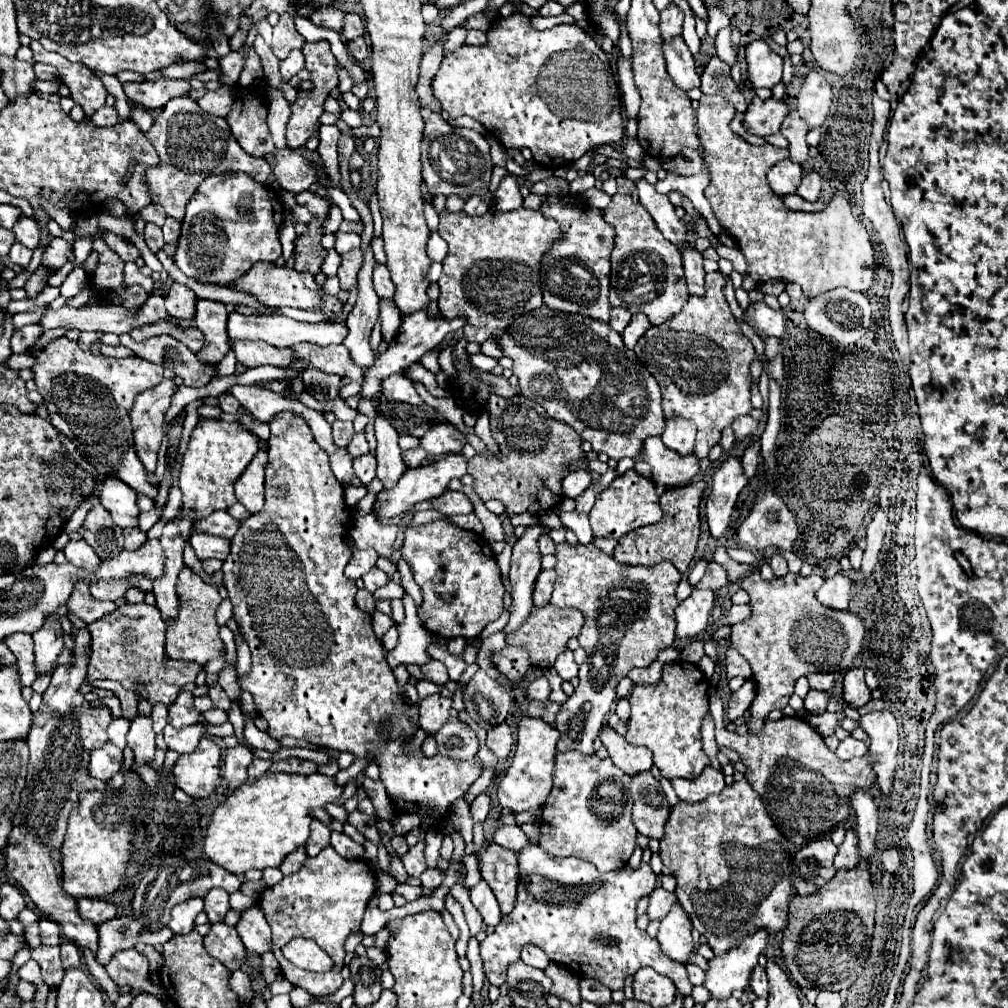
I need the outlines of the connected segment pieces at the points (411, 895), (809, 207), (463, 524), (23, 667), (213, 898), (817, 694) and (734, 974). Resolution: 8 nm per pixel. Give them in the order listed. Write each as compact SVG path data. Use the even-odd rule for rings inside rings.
M402 883L402 885L396 885L396 889L392 893L394 895L402 895L406 901L414 901L414 899L420 897L420 887L412 887L412 885Z
M786 195L786 197L782 197L782 201L784 201L784 205L788 207L788 209L792 209L792 211L820 211L820 209L824 209L824 205L820 203L820 201L816 201L816 203L810 203L810 201L804 201L800 195Z
M468 513L468 515L458 515L458 517L446 517L446 521L450 521L450 523L454 523L463 529L474 531L478 534L483 532L482 523L474 513Z
M16 633L16 635L8 635L8 639L4 639L4 643L10 647L10 651L18 657L18 675L20 675L20 683L22 685L32 685L34 679L38 677L36 669L34 669L34 643L32 643L32 635L30 633Z
M212 889L208 891L208 895L204 897L204 911L210 919L210 923L216 923L216 921L222 921L224 915L228 913L230 909L230 903L228 903L228 893L224 889Z
M810 689L808 695L806 695L806 699L804 699L804 707L806 707L812 715L818 715L818 713L824 713L824 711L826 711L828 701L830 701L830 695L828 695L828 693Z
M758 931L742 941L740 947L726 951L724 955L712 957L706 969L704 987L712 999L728 999L732 991L744 989L750 981L750 971L758 963L758 955L768 943L768 933Z

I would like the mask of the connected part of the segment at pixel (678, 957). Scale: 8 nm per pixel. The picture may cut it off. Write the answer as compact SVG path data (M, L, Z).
M680 903L672 905L672 911L660 921L658 929L658 943L662 951L680 963L686 963L692 955L692 923L688 913L682 909Z

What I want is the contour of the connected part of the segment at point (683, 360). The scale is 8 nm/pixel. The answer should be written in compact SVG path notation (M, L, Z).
M720 271L706 273L706 295L690 297L680 313L660 327L650 327L636 343L634 353L654 375L662 391L666 419L684 417L698 427L694 452L702 459L720 441L724 427L752 411L750 363L754 345L740 331L724 297L726 277Z

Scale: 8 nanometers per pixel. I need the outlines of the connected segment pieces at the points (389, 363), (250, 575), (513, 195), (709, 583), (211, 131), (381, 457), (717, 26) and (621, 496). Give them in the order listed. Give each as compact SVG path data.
M418 311L418 313L412 313L412 315L402 317L402 327L400 327L400 335L398 335L396 343L394 343L392 347L388 347L386 353L378 355L376 361L374 361L374 365L372 365L368 371L364 371L362 391L360 391L358 395L350 397L350 399L346 401L346 405L352 407L352 409L356 409L362 399L374 399L376 393L380 393L380 389L382 389L382 379L386 379L386 377L392 375L392 373L404 373L406 367L410 367L412 363L418 363L420 357L422 357L426 351L430 351L432 347L436 347L436 343L440 343L450 331L458 331L458 329L462 329L464 325L466 325L466 319L464 319L464 317L456 317L456 319L452 319L452 321L450 321L450 319L444 319L444 317L432 319L432 317L428 317L424 311Z
M278 413L278 417L270 423L270 439L268 439L268 467L266 467L266 505L260 513L256 515L250 515L248 519L240 521L240 527L238 527L238 533L232 537L230 541L230 553L222 565L222 571L224 571L224 585L228 589L228 597L234 605L234 617L238 621L238 627L246 639L246 643L250 645L250 651L252 651L252 669L250 673L246 675L240 675L238 677L238 685L240 689L246 689L252 693L254 697L254 703L258 707L258 713L268 721L268 735L274 737L274 739L282 739L284 735L290 735L290 737L302 737L314 745L320 745L320 747L330 747L330 749L338 749L338 751L350 751L354 753L356 757L362 757L366 753L370 753L378 765L380 765L380 779L388 791L388 797L394 801L394 803L410 803L410 809L408 813L418 813L420 817L430 817L434 821L440 821L446 817L450 805L462 797L468 787L478 779L478 775L482 773L482 767L476 765L472 759L470 761L460 761L460 759L450 759L450 757L444 757L444 755L434 755L434 757L426 757L422 751L418 753L412 753L412 755L406 755L402 751L402 743L414 735L414 731L418 729L418 707L416 705L408 705L402 695L400 695L400 689L396 685L396 679L394 679L394 673L392 669L388 667L386 663L386 651L384 647L380 645L380 641L376 639L376 633L372 631L372 617L364 611L360 611L356 607L356 583L352 579L348 579L344 575L344 567L348 565L350 561L350 547L346 545L344 537L346 537L346 531L348 531L348 525L352 521L352 511L350 507L344 503L344 487L342 483L334 477L332 469L330 469L330 463L328 463L328 455L326 451L322 451L322 447L316 443L314 435L312 435L312 429L308 427L308 423L294 415L294 413Z
M508 173L508 175L500 181L500 185L498 185L496 193L494 193L494 207L496 207L498 211L514 211L514 209L522 207L522 199L524 199L524 197L522 197L522 193L520 193L518 177L512 175L512 173Z
M712 561L712 563L708 563L704 577L700 579L700 583L696 583L696 587L698 589L712 589L712 591L716 591L716 589L720 589L726 583L728 583L728 571L722 565Z
M190 97L170 99L160 111L160 115L156 117L146 137L154 145L160 157L160 163L150 167L144 175L146 185L148 185L148 195L152 197L152 203L162 205L166 215L174 217L176 221L184 219L188 201L192 199L198 185L208 175L242 171L242 173L248 173L254 181L266 183L268 173L270 173L270 165L266 163L266 159L256 159L254 155L248 155L236 143L226 119L214 117L202 111L198 103Z
M380 415L376 417L374 431L376 431L376 439L378 439L378 447L376 447L376 459L378 459L376 477L382 481L384 489L392 489L398 483L400 475L408 469L404 465L404 461L402 461L402 455L400 455L402 449L398 447L398 433Z
M710 5L706 7L708 11L708 35L714 39L716 33L722 29L722 27L730 27L730 17L724 13L724 9L720 5Z
M630 469L624 475L618 475L610 487L606 487L604 491L598 493L596 503L594 503L592 511L588 513L588 517L590 517L594 535L620 539L628 531L658 523L662 519L662 509L658 503L658 493L656 493L654 483L650 479L638 475L634 469Z

